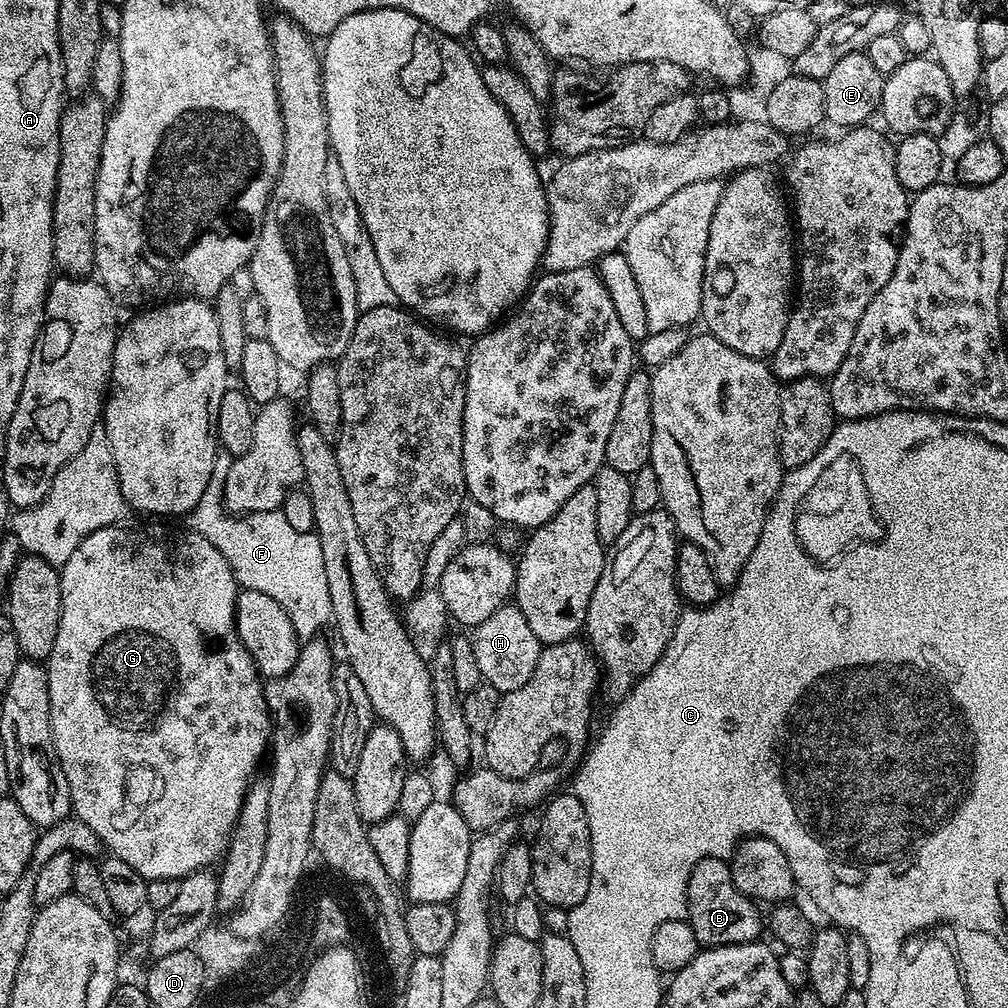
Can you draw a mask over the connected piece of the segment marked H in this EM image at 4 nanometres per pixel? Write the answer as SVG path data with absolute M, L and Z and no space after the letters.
M505 603L503 608L490 614L486 622L471 629L470 639L483 683L494 685L503 694L518 690L526 686L526 682L530 682L538 666L542 645L540 639L534 634L534 630L530 630L522 610L517 608L515 603Z

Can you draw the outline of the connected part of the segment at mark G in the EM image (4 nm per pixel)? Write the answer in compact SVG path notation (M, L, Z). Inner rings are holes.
M124 527L94 530L59 569L62 614L58 622L58 638L54 638L54 650L46 661L52 741L56 757L60 759L60 769L62 774L66 774L66 782L70 786L75 819L86 822L111 855L122 858L126 866L134 866L145 880L180 880L193 872L211 869L211 864L215 860L217 863L227 852L248 785L255 777L252 775L270 748L268 704L264 701L264 688L260 685L260 671L236 633L238 585L236 574L226 558L222 558L222 554L218 554L206 538L191 530L167 532L164 528L152 528L145 536L140 536L138 529Z

